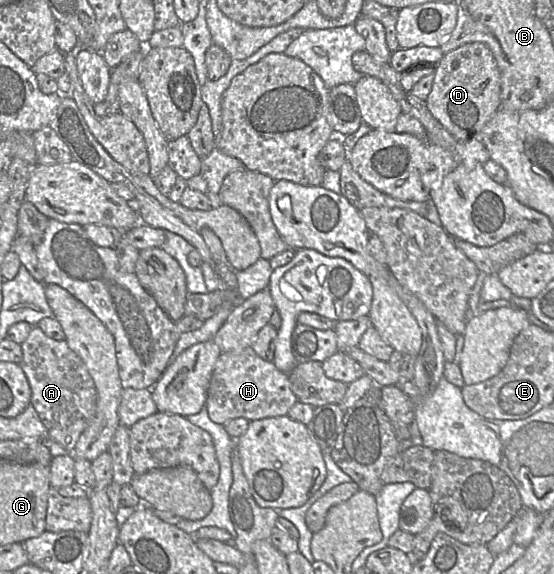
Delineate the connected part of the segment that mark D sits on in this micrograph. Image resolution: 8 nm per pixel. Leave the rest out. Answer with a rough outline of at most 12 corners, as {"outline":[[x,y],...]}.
{"outline":[[479,42],[445,54],[427,109],[457,141],[501,105],[500,71]]}

